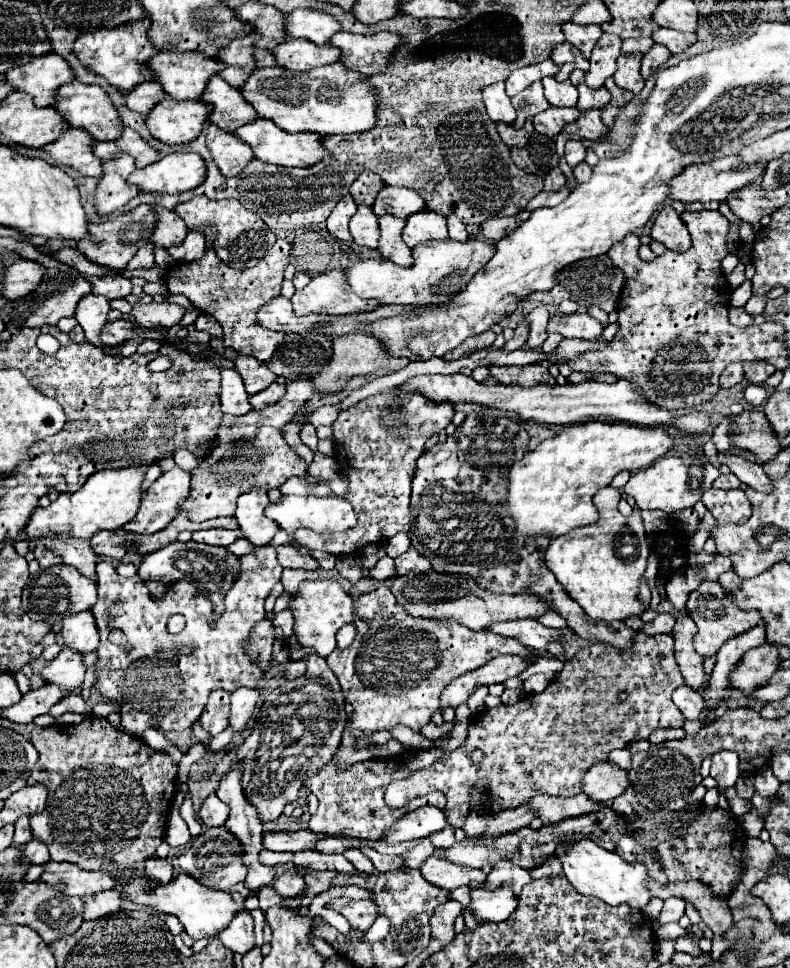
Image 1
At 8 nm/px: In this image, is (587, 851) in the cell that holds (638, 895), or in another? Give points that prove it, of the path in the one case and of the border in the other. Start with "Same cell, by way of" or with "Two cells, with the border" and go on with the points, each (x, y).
Same cell, by way of (611, 872)

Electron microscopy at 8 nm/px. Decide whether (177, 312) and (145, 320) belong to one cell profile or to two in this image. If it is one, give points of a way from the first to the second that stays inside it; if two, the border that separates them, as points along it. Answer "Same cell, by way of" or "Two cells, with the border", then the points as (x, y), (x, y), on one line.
Same cell, by way of (163, 315)

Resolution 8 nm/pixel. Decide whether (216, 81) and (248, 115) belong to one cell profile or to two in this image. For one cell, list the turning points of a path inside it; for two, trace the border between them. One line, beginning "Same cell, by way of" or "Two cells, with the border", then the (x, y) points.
Same cell, by way of (225, 103)

